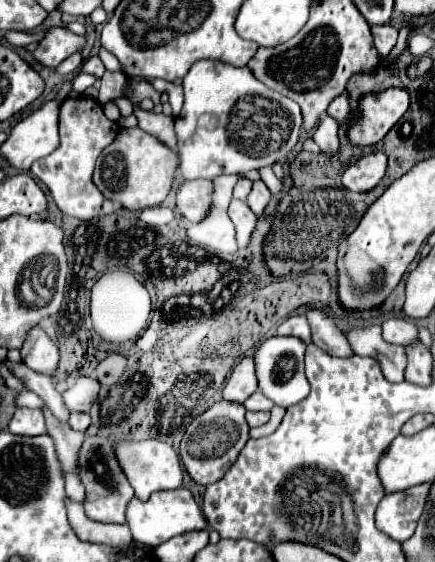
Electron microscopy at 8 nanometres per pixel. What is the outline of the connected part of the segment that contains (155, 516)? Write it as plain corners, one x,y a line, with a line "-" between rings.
184,487
174,489
174,491
152,493
148,501
140,501
138,497
132,497
132,501
128,503
128,509
126,509
126,525
132,531
132,539
138,543
146,543
146,545
160,545
174,535
208,527
192,493

